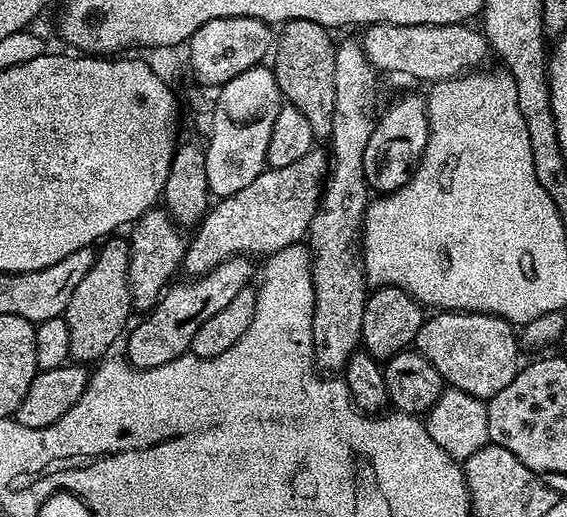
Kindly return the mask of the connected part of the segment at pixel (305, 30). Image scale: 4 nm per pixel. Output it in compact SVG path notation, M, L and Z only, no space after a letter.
M290 19L281 30L272 54L277 86L283 99L307 117L315 141L329 141L336 104L335 41L331 40L327 27L315 21Z

